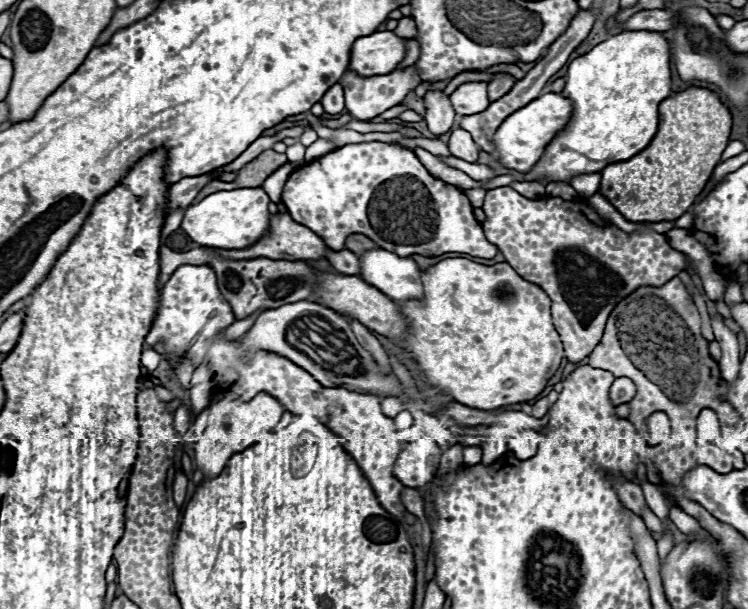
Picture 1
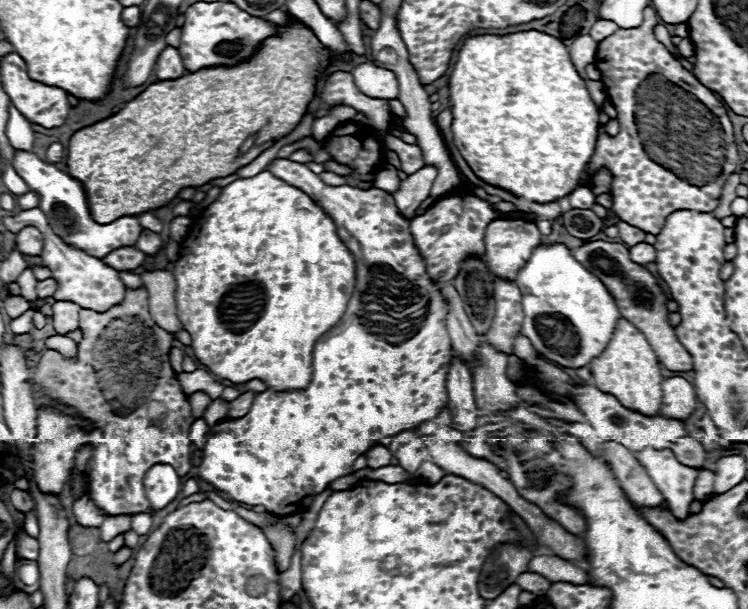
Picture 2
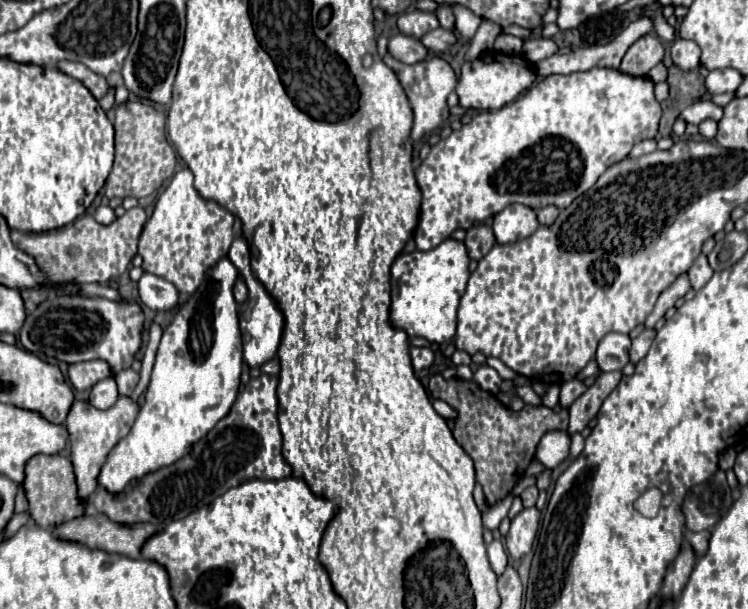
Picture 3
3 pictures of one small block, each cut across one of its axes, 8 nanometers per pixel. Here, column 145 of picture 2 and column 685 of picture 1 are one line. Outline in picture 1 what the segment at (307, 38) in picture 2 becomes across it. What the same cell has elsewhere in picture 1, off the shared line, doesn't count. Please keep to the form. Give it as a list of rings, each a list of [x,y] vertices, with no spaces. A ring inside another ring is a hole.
[[[688,88],[666,98],[660,104],[660,126],[652,142],[634,158],[626,162],[608,164],[602,170],[602,182],[598,192],[630,222],[662,222],[680,218],[704,190],[712,170],[720,162],[724,148],[728,146],[728,136],[732,128],[732,116],[728,108],[714,96],[714,92],[704,88]]]

